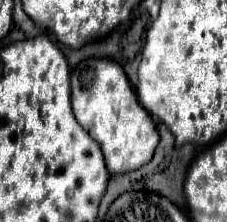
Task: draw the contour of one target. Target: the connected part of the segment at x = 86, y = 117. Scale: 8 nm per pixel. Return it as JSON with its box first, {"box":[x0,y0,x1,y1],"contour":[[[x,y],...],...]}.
{"box":[72,58,158,174],"contour":[[[86,58],[72,70],[72,110],[80,126],[100,144],[108,172],[126,174],[148,164],[158,146],[150,114],[140,106],[124,70],[108,58]]]}

